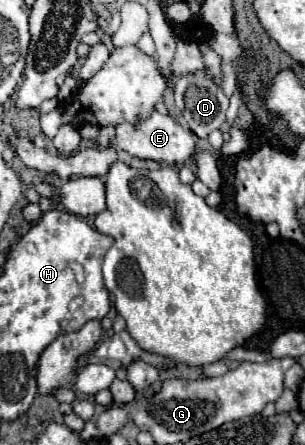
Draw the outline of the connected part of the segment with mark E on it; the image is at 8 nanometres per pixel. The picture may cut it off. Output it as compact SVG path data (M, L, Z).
M155 112L147 120L143 120L139 124L139 130L135 130L131 124L117 124L115 138L111 138L111 146L115 150L123 150L123 152L127 152L135 158L143 158L143 160L157 160L157 162L169 164L169 166L179 166L179 164L187 162L195 152L195 142L197 142L197 136L191 130L185 130L175 118L163 116L159 112Z

